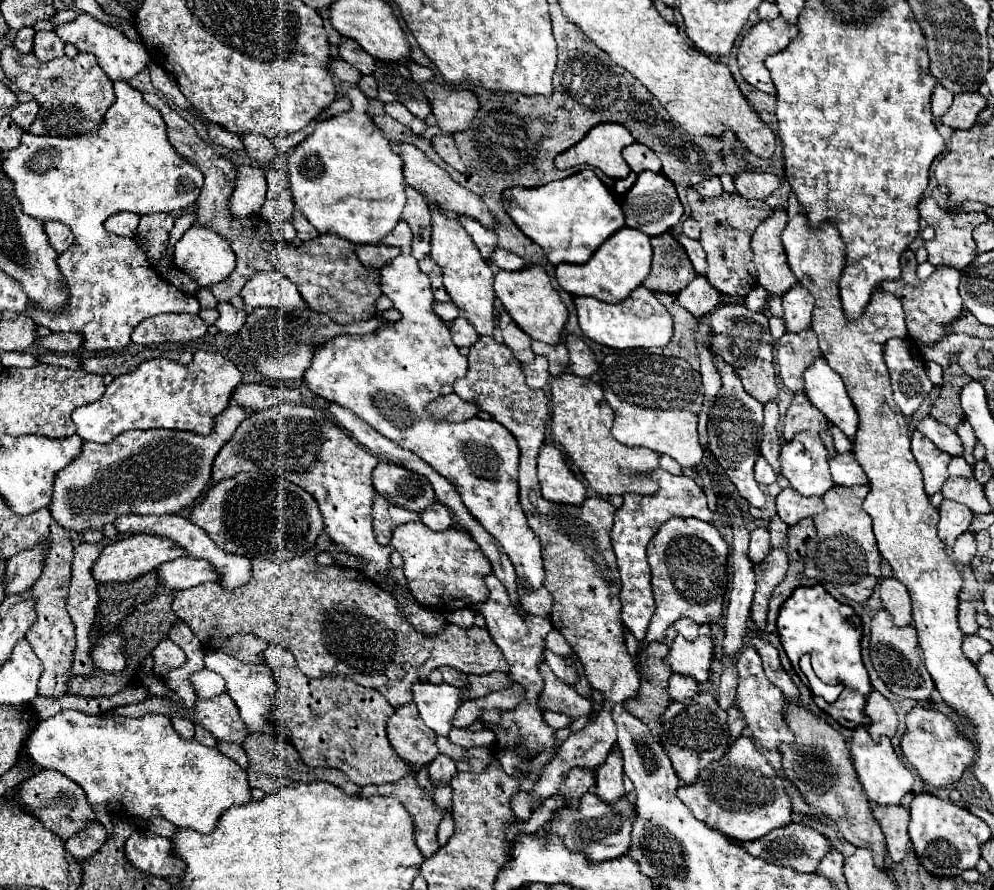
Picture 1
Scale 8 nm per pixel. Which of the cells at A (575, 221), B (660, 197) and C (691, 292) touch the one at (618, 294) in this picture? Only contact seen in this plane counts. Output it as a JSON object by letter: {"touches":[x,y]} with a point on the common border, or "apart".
{"A":{"touches":[593,252]},"B":{"touches":[637,229]},"C":"apart"}

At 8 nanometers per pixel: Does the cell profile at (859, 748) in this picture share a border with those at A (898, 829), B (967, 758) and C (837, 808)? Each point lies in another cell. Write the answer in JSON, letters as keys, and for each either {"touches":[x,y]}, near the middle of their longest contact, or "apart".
{"A":{"touches":[885,805]},"B":{"touches":[905,761]},"C":{"touches":[857,775]}}

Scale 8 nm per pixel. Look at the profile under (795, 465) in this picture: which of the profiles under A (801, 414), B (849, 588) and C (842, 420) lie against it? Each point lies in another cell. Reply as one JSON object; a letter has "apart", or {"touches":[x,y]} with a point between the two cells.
{"A":{"touches":[819,437]},"B":{"touches":[827,490]},"C":"apart"}

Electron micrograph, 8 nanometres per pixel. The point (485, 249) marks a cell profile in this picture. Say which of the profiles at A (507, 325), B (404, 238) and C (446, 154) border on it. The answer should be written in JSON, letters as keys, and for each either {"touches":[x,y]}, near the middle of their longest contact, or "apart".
{"A":"apart","B":"apart","C":"apart"}

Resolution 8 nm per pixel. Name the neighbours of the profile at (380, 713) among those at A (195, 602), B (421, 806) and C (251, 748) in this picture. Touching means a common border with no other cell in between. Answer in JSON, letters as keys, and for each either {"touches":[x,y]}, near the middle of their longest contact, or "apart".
{"A":{"touches":[332,674]},"B":{"touches":[387,783]},"C":{"touches":[319,766]}}

